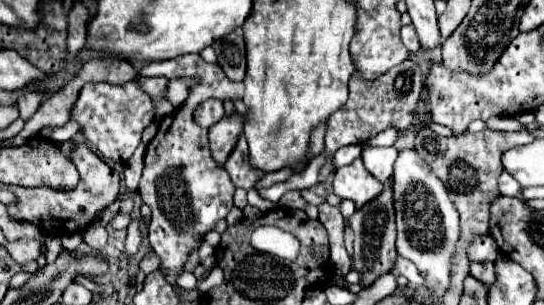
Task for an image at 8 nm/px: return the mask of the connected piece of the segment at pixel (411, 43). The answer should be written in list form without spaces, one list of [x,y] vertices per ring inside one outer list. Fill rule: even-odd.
[[[413,25],[401,27],[401,41],[403,41],[403,45],[407,47],[409,55],[415,55],[415,53],[419,51],[419,41],[417,41],[417,33],[415,33]]]

